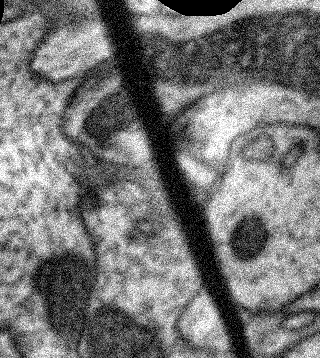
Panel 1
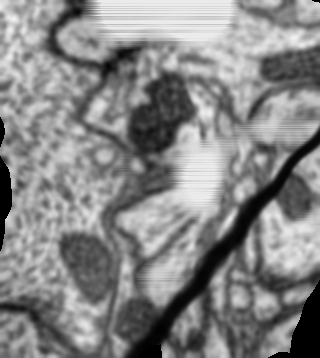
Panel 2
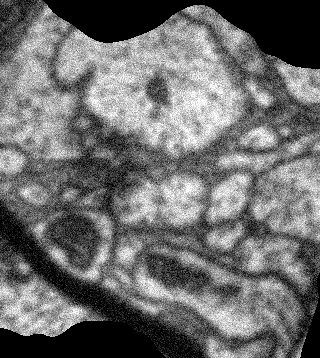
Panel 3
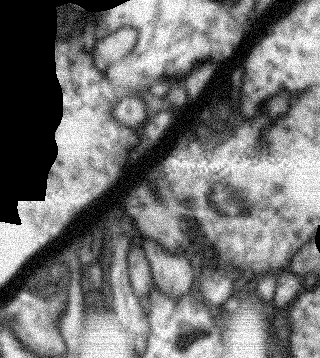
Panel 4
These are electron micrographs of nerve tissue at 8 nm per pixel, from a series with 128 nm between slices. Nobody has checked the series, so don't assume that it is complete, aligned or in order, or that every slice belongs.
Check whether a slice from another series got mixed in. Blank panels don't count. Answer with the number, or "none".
none

